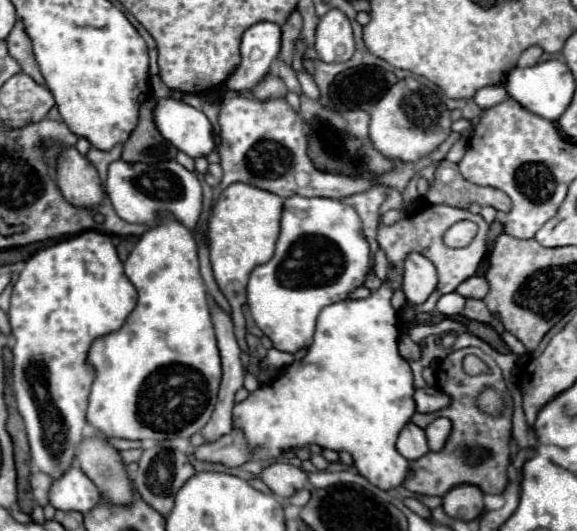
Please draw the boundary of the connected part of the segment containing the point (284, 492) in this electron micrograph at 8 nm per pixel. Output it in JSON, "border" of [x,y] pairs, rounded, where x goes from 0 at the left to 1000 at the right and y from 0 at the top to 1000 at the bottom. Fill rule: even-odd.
{"border":[[[475,870],[468,878],[461,878],[451,889],[451,904],[485,938],[496,938],[503,930],[510,930],[513,923],[527,919],[530,911],[530,893],[496,870]]]}

